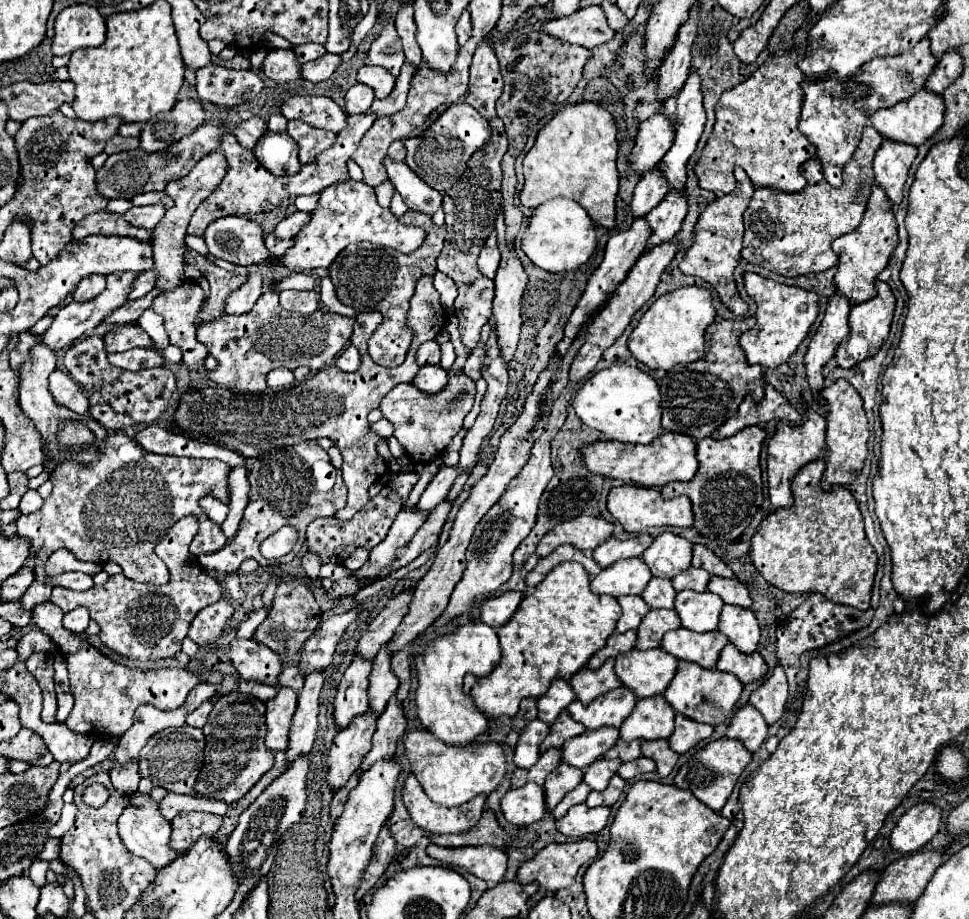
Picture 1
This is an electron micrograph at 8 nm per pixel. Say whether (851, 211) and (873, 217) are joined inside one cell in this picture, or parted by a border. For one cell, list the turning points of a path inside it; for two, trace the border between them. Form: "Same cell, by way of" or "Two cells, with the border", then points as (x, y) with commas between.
Two cells, with the border (832, 246), (837, 237), (853, 232), (861, 224), (867, 208), (868, 198), (871, 194), (871, 187), (875, 185)

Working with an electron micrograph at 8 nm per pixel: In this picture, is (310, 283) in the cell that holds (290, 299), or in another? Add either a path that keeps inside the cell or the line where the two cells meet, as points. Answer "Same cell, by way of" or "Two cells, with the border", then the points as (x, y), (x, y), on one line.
Two cells, with the border (279, 293), (287, 289), (318, 291)

